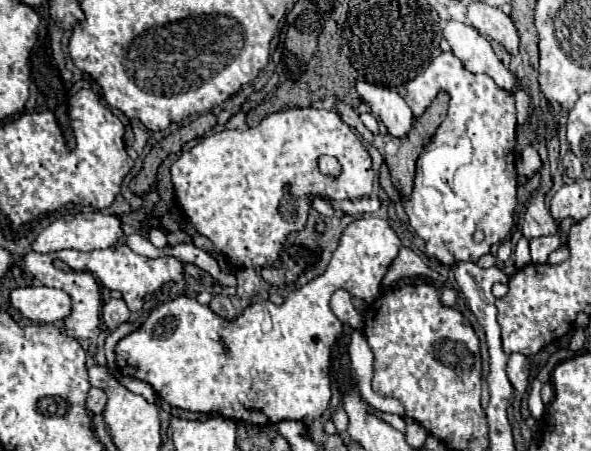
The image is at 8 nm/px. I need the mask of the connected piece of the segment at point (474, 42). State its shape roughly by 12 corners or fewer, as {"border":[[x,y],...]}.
{"border":[[449,20],[445,40],[473,74],[507,92],[517,78],[473,26]]}

